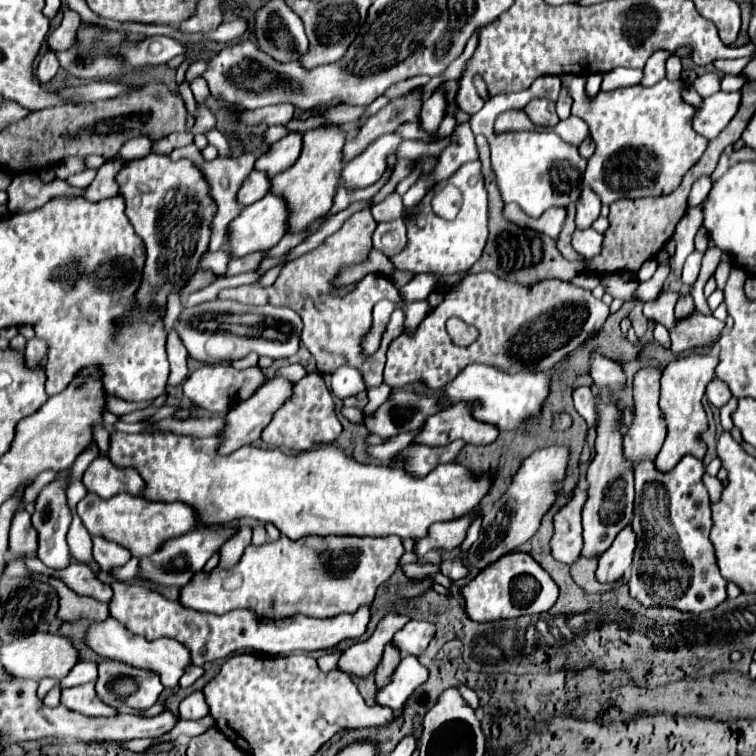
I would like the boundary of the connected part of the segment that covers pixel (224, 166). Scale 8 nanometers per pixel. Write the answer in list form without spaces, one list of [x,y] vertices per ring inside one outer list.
[[[190,144],[190,146],[184,146],[184,148],[174,150],[170,156],[172,156],[172,160],[190,158],[190,160],[192,160],[194,164],[198,164],[200,170],[204,172],[204,176],[206,176],[206,180],[208,180],[208,186],[210,186],[210,194],[212,194],[214,202],[218,204],[218,212],[216,212],[216,218],[214,218],[214,222],[212,222],[210,250],[212,250],[212,252],[220,250],[220,248],[226,244],[228,224],[230,224],[236,216],[240,216],[240,212],[244,210],[244,204],[240,204],[240,202],[236,200],[236,194],[238,194],[238,190],[240,190],[240,184],[246,180],[248,172],[254,168],[254,154],[244,152],[244,154],[240,154],[238,158],[216,158],[216,160],[212,160],[212,162],[206,162],[206,160],[202,158],[200,150],[198,150],[194,144]]]

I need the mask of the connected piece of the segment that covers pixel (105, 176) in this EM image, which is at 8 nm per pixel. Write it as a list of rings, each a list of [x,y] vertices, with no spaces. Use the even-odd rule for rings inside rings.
[[[108,160],[98,168],[96,178],[92,180],[92,184],[80,194],[84,200],[104,200],[104,198],[112,198],[118,194],[118,184],[116,184],[116,174],[124,168],[124,162],[118,160]]]

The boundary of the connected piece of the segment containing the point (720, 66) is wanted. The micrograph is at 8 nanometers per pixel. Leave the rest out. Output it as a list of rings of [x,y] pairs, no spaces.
[[[740,58],[740,60],[736,60],[736,62],[720,62],[720,60],[716,60],[716,62],[712,62],[712,64],[714,64],[714,68],[716,68],[720,74],[740,74],[740,70],[748,64],[748,60],[750,60],[750,58]]]

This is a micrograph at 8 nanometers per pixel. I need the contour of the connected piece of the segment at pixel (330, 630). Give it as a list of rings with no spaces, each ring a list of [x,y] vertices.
[[[112,580],[114,598],[110,602],[110,614],[124,622],[134,634],[140,634],[148,640],[156,640],[160,636],[168,636],[180,640],[190,650],[192,664],[204,666],[206,662],[226,658],[236,651],[253,650],[257,655],[265,657],[282,656],[294,650],[316,652],[336,646],[340,640],[358,638],[366,632],[366,624],[370,620],[370,608],[364,606],[356,614],[340,614],[336,618],[312,618],[304,614],[288,616],[282,620],[268,620],[256,616],[252,610],[232,610],[228,614],[216,616],[208,612],[194,612],[184,608],[180,602],[172,602],[162,598],[158,592],[144,586],[126,586],[118,580]]]

